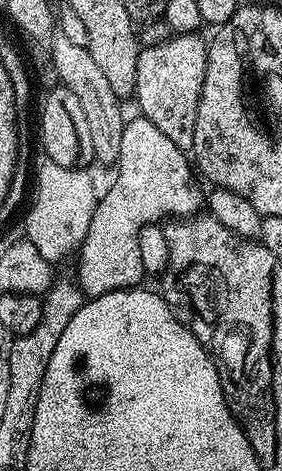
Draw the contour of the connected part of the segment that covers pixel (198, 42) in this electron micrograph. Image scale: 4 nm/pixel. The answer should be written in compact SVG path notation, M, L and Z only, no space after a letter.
M202 34L175 35L164 43L144 46L137 57L137 81L134 102L139 102L141 115L157 125L174 145L184 152L193 148L193 133L197 125L197 109L205 81L208 44Z

